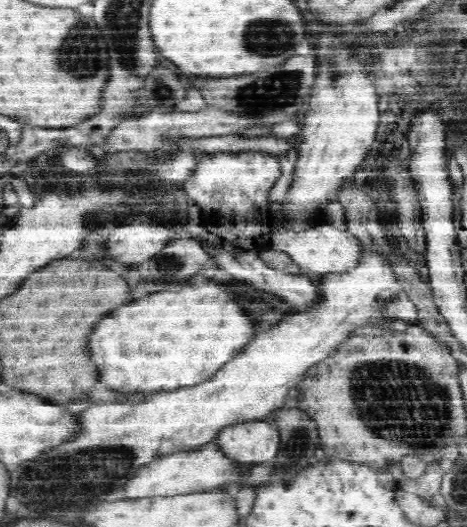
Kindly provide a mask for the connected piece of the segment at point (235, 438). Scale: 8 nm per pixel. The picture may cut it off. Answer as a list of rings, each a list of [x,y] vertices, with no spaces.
[[[267,419],[246,421],[225,427],[217,441],[226,455],[244,463],[276,460],[281,435],[274,422]]]

